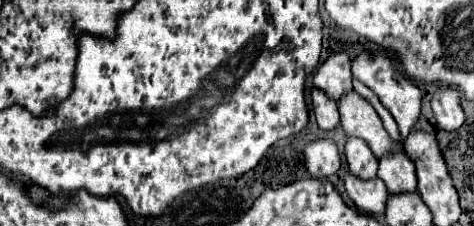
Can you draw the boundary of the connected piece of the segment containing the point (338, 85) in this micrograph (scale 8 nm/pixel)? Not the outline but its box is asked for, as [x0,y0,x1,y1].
[314,51,352,99]

